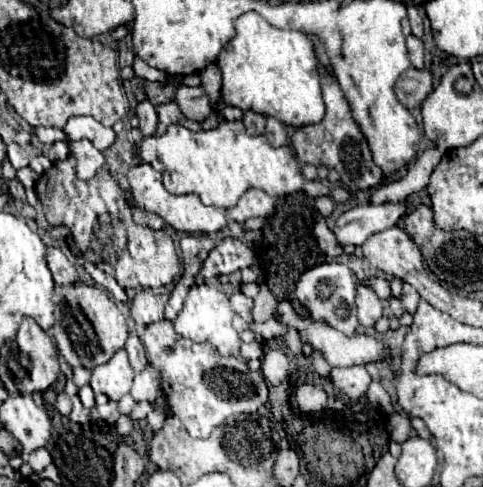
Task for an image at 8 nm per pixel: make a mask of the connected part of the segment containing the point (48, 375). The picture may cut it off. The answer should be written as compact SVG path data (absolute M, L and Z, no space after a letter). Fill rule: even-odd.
M24 318L18 332L16 332L16 344L20 354L24 354L30 360L28 374L32 380L32 388L36 392L44 392L50 384L56 382L60 364L58 364L58 352L52 336L44 332L36 320Z

